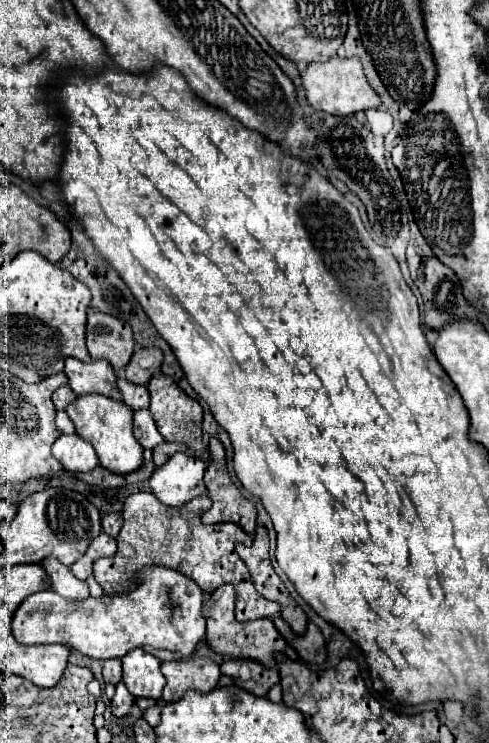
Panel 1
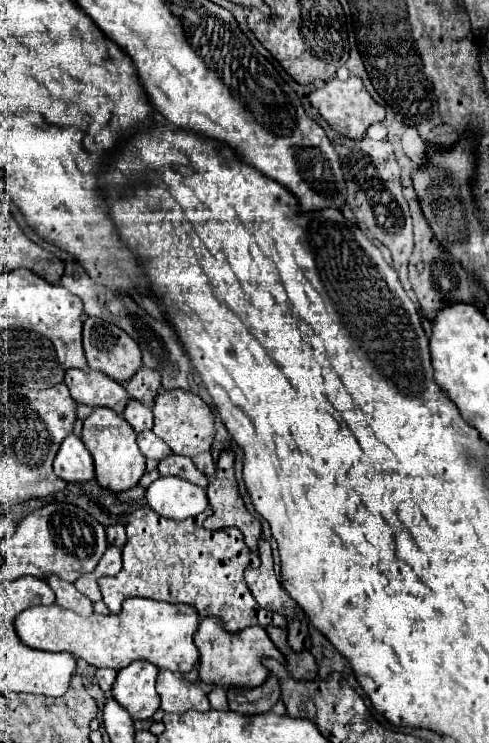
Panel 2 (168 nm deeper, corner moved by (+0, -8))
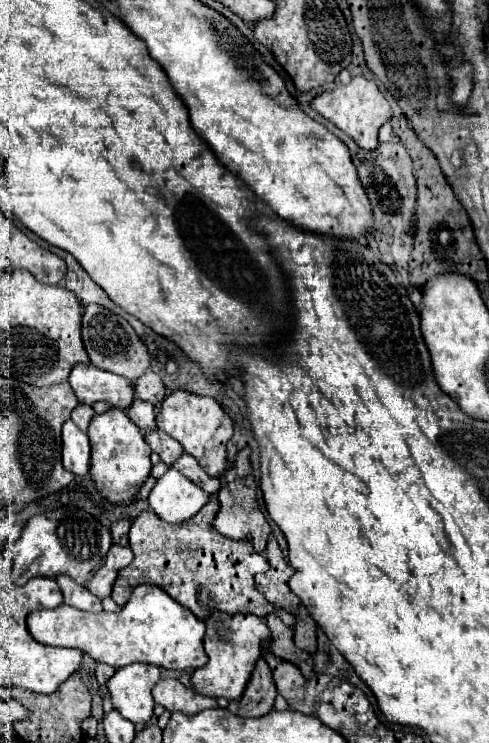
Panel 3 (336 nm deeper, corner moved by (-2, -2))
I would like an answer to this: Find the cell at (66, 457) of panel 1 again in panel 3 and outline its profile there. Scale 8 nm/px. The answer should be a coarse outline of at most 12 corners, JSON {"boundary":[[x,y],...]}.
{"boundary":[[72,420],[62,428],[62,462],[76,476],[90,470],[90,442]]}

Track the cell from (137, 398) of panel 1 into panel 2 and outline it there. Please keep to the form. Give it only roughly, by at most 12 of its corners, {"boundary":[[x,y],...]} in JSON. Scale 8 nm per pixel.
{"boundary":[[130,398],[124,418],[136,432],[152,430],[152,408]]}

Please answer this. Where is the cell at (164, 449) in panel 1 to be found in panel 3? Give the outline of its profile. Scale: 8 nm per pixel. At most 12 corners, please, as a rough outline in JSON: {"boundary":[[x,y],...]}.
{"boundary":[[182,454],[172,468],[182,472],[208,494],[220,490],[220,480],[210,478],[190,456]]}

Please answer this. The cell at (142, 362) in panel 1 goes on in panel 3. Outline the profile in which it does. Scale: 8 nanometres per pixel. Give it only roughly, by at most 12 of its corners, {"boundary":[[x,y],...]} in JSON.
{"boundary":[[152,370],[134,384],[138,400],[160,406],[166,388]]}

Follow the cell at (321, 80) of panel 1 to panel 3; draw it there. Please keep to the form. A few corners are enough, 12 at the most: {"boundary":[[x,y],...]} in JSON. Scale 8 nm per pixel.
{"boundary":[[364,76],[312,106],[360,148],[378,146],[392,108]]}

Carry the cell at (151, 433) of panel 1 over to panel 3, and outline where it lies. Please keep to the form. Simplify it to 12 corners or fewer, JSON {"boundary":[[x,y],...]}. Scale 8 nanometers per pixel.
{"boundary":[[162,430],[146,432],[146,444],[172,466],[182,446]]}

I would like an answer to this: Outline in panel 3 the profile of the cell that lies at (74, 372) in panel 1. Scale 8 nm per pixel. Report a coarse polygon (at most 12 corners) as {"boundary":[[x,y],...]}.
{"boundary":[[76,364],[68,380],[82,404],[104,400],[126,410],[128,380]]}

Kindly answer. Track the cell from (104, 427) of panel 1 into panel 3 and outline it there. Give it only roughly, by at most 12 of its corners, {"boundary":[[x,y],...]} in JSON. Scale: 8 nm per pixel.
{"boundary":[[120,410],[88,426],[90,476],[112,504],[150,476],[150,448]]}

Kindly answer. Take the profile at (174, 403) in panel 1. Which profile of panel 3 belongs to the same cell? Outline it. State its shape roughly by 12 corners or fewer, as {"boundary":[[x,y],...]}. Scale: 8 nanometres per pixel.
{"boundary":[[176,390],[158,428],[210,474],[226,470],[232,420],[212,396]]}

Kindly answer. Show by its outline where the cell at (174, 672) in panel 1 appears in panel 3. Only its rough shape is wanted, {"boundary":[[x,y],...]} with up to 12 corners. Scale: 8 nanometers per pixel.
{"boundary":[[176,678],[152,688],[156,704],[170,712],[198,714],[216,700],[186,688]]}

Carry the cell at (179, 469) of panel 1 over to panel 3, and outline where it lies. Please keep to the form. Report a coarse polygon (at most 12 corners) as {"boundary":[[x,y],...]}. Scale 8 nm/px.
{"boundary":[[174,468],[156,480],[150,510],[166,522],[192,518],[208,500]]}

